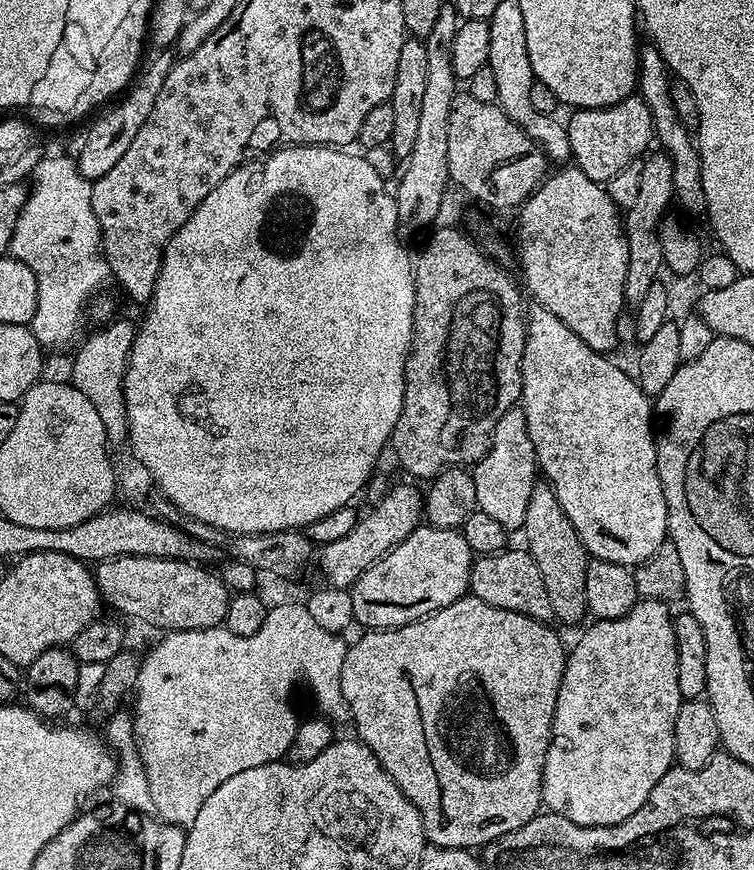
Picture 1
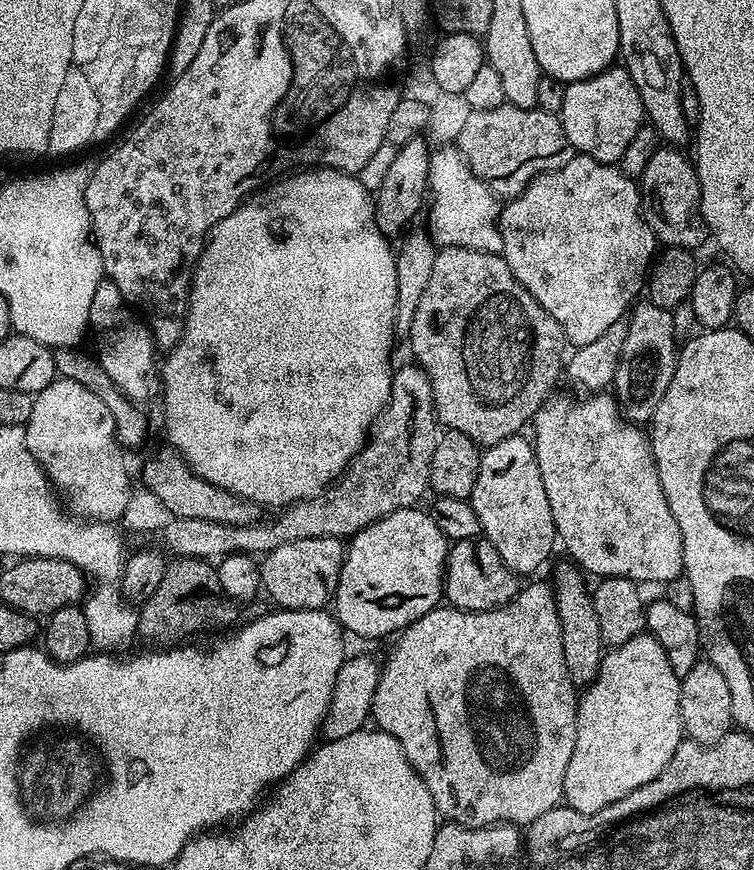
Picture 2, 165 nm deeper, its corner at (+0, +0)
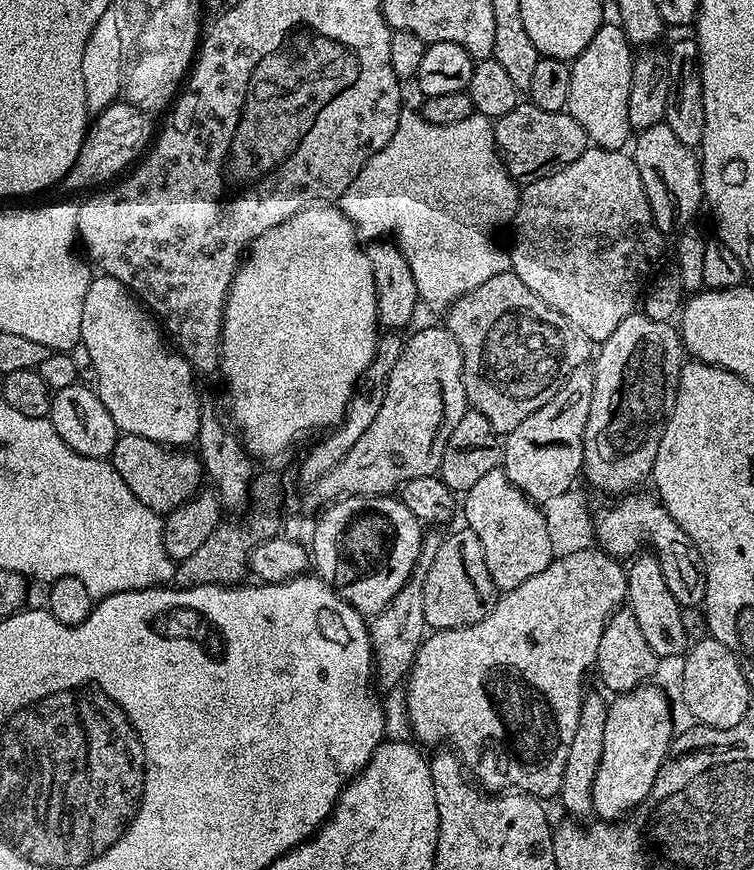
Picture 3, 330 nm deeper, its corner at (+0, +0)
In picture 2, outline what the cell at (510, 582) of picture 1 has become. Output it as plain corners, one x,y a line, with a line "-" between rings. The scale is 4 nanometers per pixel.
458,540
449,547
448,562
444,565
443,599
451,607
464,612
485,612
509,604
520,593
522,580
502,562
498,550
488,540

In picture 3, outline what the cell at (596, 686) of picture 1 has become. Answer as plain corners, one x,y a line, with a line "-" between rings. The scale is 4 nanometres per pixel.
649,682
632,692
619,693
608,705
606,738
602,741
602,762
598,766
598,774
594,774
592,787
592,812
600,815
597,817
601,821
615,822
635,810
646,798
646,794
650,794
654,778
658,778
658,770
669,755
670,745
674,739
672,712
668,709
667,694
654,685
655,683

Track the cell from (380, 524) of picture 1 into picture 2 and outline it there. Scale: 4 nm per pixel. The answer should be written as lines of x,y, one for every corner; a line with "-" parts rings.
302,538
270,550
259,561
260,583
277,609
324,610
333,603
344,563
345,541
341,538

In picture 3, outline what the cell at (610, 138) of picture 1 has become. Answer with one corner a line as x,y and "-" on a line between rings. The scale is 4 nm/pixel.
605,22
590,38
590,46
582,50
570,67
570,98
566,109
588,135
589,145
621,151
633,135
630,126
630,82
632,81
633,45
628,43
624,29
616,22

